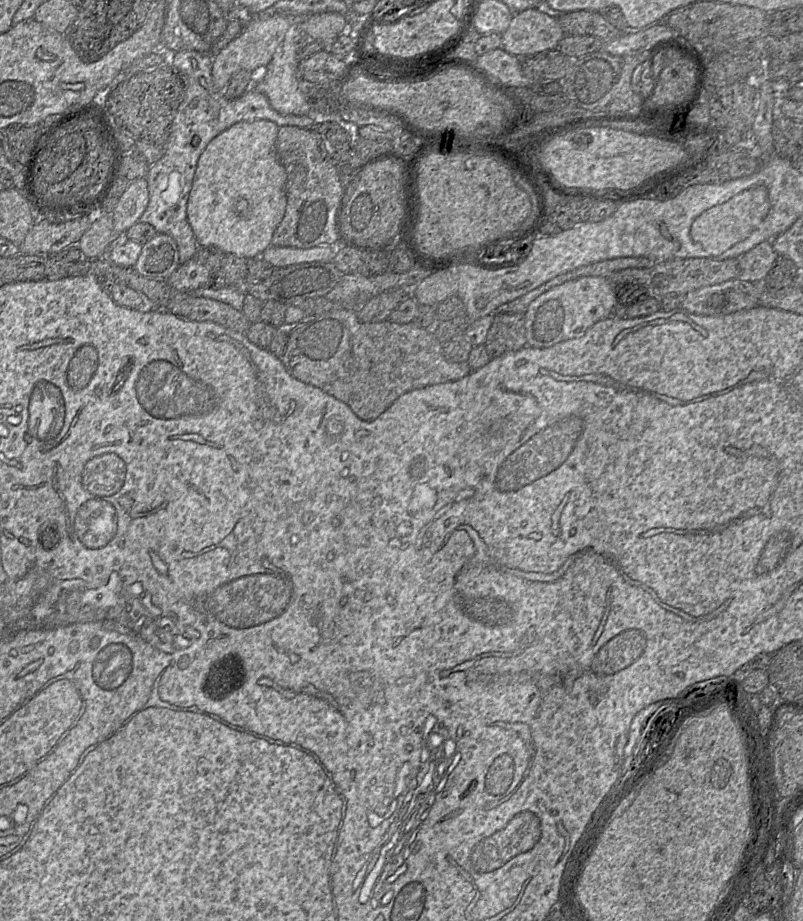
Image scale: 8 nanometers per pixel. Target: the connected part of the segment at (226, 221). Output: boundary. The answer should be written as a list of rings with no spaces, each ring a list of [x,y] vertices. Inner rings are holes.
[[[269,120],[240,121],[218,134],[208,143],[198,159],[186,208],[187,219],[197,239],[199,247],[215,246],[226,254],[234,254],[239,257],[250,259],[261,257],[263,251],[267,249],[270,245],[272,245],[273,234],[283,219],[287,205],[286,171],[276,151],[276,139],[278,129],[279,127],[274,122]],[[238,201],[245,204],[247,202],[247,208],[243,211],[236,212]]]

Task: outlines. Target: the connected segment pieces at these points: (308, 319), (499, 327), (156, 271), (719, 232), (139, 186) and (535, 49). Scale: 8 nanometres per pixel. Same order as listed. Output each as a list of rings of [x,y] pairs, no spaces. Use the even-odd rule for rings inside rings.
[[[267,301],[263,303],[260,319],[263,322],[268,323],[271,326],[277,328],[268,350],[283,363],[287,371],[294,378],[296,378],[297,380],[303,383],[310,384],[312,386],[320,388],[327,394],[332,395],[336,399],[347,404],[351,408],[351,410],[354,412],[354,414],[358,418],[364,421],[375,420],[399,396],[401,396],[402,394],[406,392],[419,389],[419,388],[423,388],[426,386],[434,385],[434,384],[456,381],[467,376],[472,371],[467,361],[466,362],[449,362],[448,360],[446,360],[443,355],[442,343],[439,342],[436,336],[434,335],[433,329],[424,329],[415,322],[410,322],[407,324],[397,324],[389,320],[384,320],[381,322],[364,323],[359,320],[357,311],[349,310],[349,309],[339,309],[339,310],[333,310],[333,311],[329,311],[325,313],[316,314],[316,315],[307,315],[307,316],[304,316],[298,322],[286,324],[284,322],[286,310],[287,310],[287,306],[277,301]]]
[[[495,314],[484,343],[491,359],[518,351],[527,345],[525,314]]]
[[[158,233],[142,246],[133,270],[147,278],[167,280],[179,265],[176,241],[167,234]]]
[[[757,186],[748,190],[745,190],[729,201],[712,207],[700,214],[691,225],[691,239],[702,246],[702,248],[710,256],[719,256],[726,250],[734,246],[736,243],[746,239],[764,220],[770,209],[770,202],[768,198],[768,191],[764,186]]]
[[[146,178],[130,182],[112,212],[115,242],[123,239],[125,232],[139,222],[149,203],[149,191]]]
[[[527,8],[513,14],[508,28],[501,34],[501,48],[516,57],[525,57],[556,49],[564,35],[556,16],[538,8]]]

